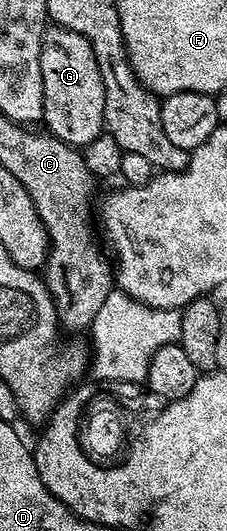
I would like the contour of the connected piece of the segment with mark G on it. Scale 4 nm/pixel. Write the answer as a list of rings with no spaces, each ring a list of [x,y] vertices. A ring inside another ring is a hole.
[[[51,25],[44,37],[42,37],[42,51],[40,52],[40,76],[44,80],[44,108],[42,109],[42,122],[45,129],[55,138],[64,140],[64,144],[84,148],[96,140],[96,136],[104,133],[106,121],[104,120],[104,80],[100,80],[100,64],[96,64],[96,52],[92,52],[92,44],[80,32],[72,32],[63,26]]]

